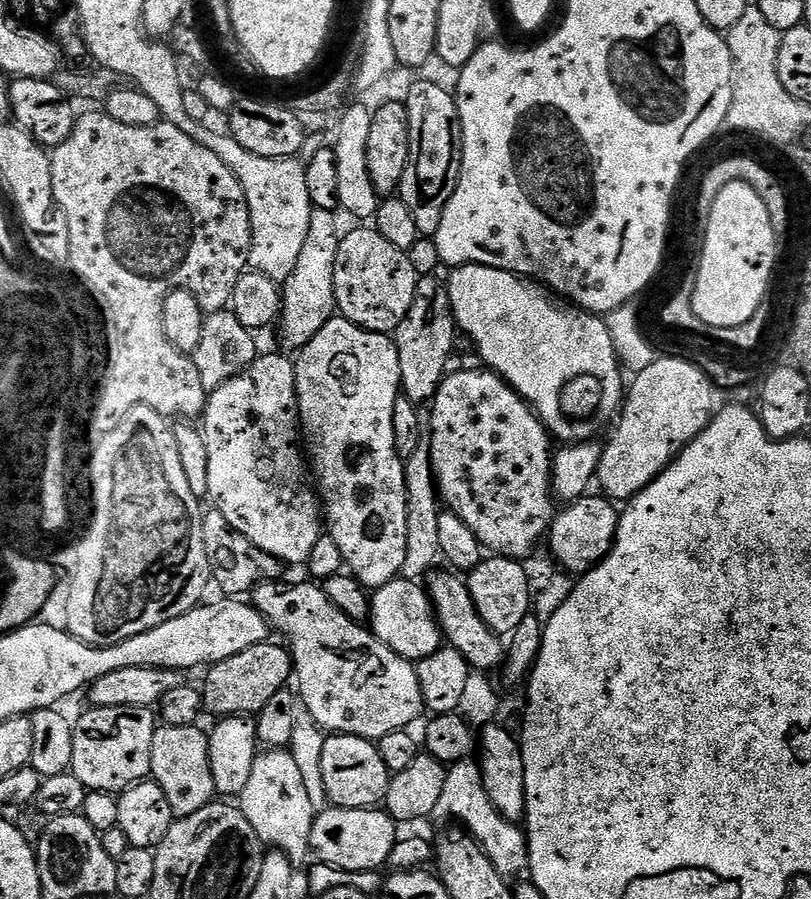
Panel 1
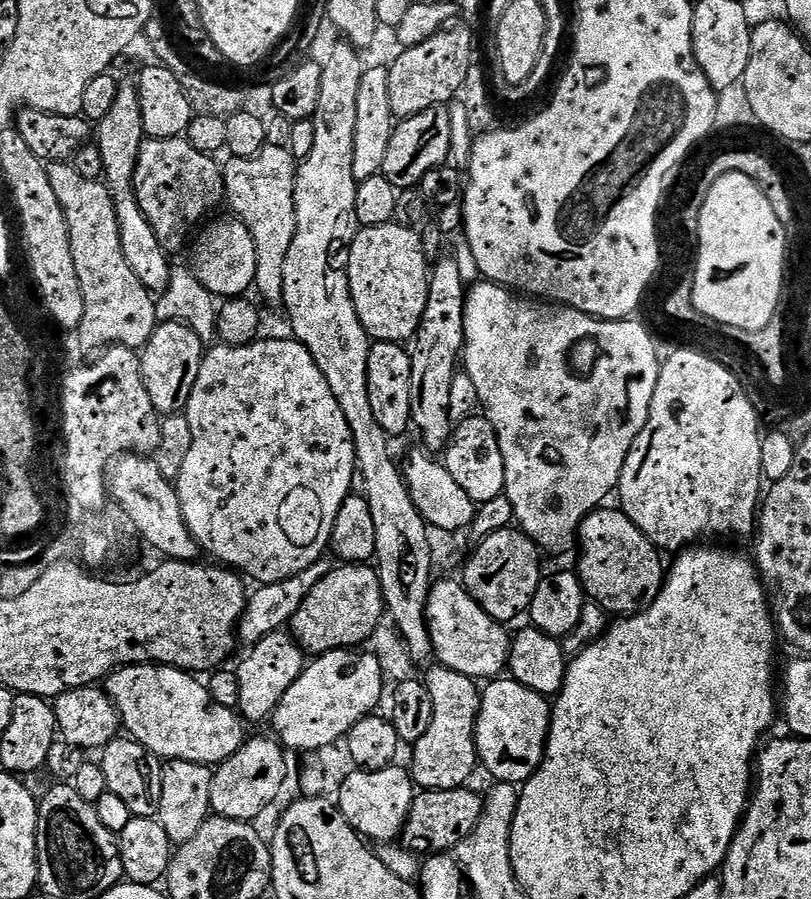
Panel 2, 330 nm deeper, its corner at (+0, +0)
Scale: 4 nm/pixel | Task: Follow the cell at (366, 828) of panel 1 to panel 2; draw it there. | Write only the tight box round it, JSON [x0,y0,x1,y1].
[402,786,485,854]

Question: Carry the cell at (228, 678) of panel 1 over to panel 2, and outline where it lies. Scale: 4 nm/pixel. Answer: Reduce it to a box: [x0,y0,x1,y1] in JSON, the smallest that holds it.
[290,563,386,657]

